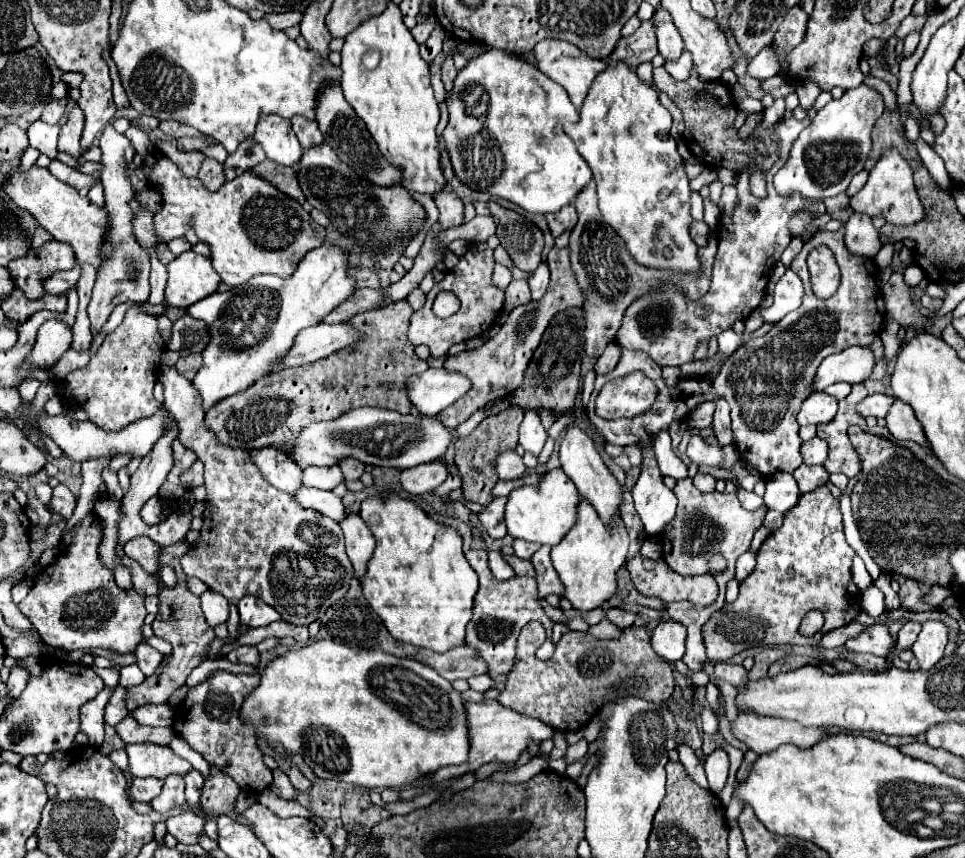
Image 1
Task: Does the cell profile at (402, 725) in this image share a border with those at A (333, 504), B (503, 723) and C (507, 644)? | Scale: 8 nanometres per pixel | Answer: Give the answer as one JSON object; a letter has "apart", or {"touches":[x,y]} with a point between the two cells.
{"A":"apart","B":{"touches":[468,745]},"C":"apart"}

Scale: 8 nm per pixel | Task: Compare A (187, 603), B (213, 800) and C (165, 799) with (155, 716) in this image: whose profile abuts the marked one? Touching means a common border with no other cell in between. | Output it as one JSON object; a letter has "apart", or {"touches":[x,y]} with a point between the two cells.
{"A":{"touches":[148,703]},"B":"apart","C":"apart"}

